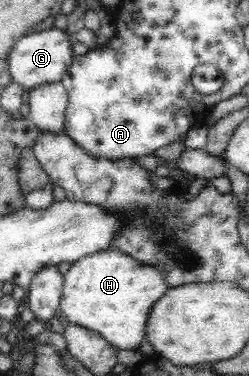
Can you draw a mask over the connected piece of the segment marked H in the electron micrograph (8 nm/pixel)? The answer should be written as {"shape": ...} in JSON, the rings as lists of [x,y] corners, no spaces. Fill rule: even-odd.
{"shape":[[[107,249],[81,257],[63,274],[63,288],[60,298],[60,309],[65,324],[77,325],[88,331],[101,335],[109,344],[119,350],[139,350],[145,340],[145,329],[152,306],[164,297],[168,291],[164,275],[154,266],[144,265],[120,250]]]}

